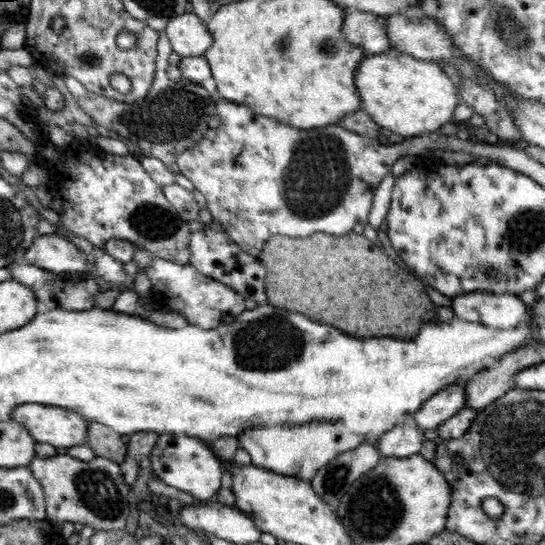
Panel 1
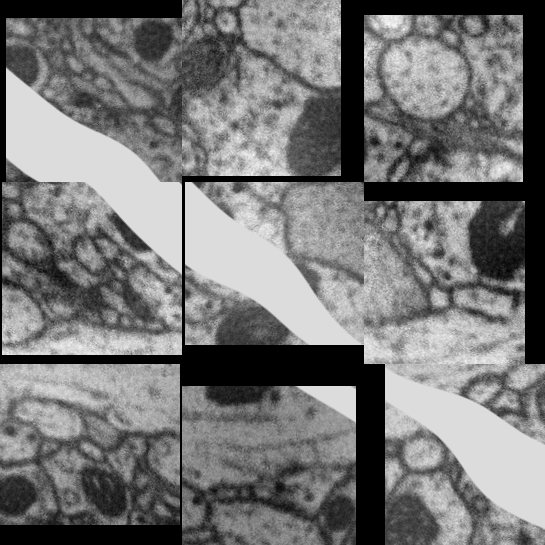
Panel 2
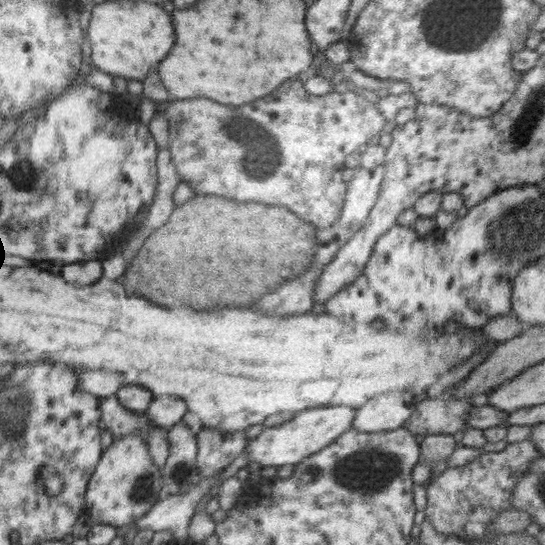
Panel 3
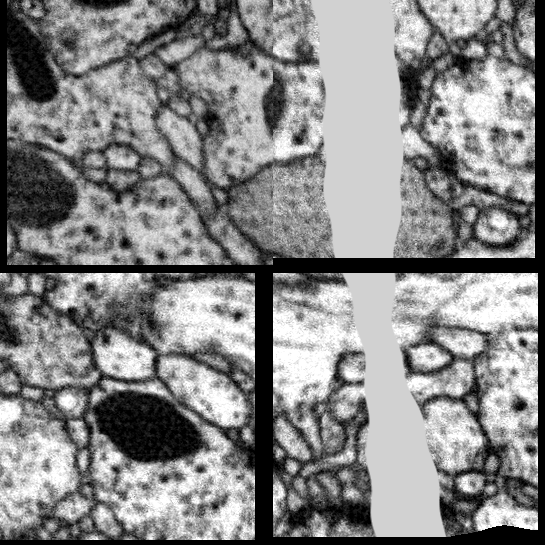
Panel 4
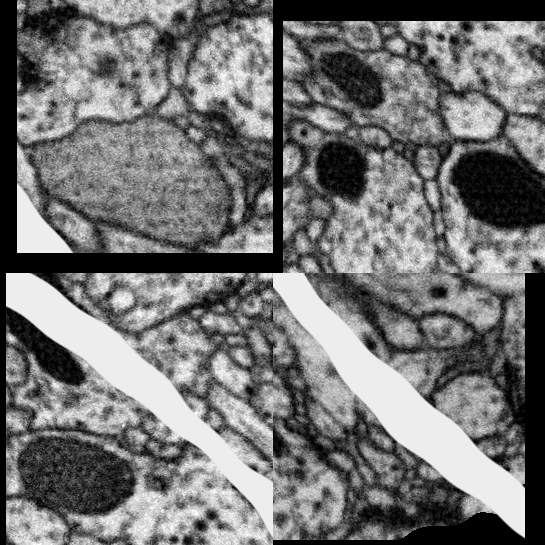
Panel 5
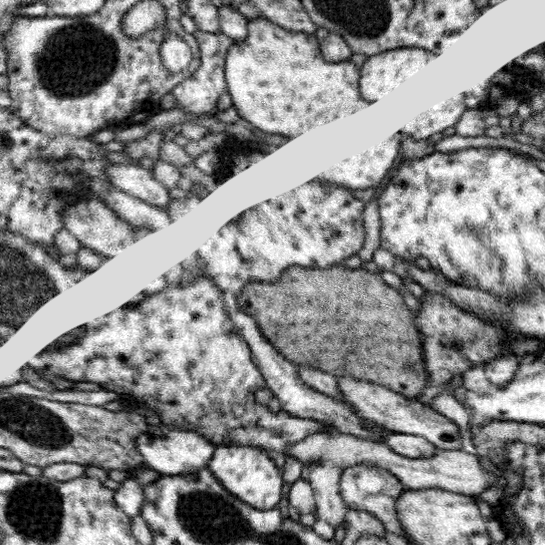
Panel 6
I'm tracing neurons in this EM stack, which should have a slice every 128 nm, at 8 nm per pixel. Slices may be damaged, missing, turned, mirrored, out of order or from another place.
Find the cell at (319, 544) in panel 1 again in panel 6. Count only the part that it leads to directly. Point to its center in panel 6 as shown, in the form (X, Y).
(244, 471)

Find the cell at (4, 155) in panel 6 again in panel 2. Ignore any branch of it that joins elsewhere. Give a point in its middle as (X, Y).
(73, 186)

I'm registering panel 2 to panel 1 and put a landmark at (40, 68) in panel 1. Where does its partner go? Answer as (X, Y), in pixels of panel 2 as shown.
(107, 57)

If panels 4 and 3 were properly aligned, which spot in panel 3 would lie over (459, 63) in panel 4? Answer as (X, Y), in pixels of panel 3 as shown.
(124, 103)

